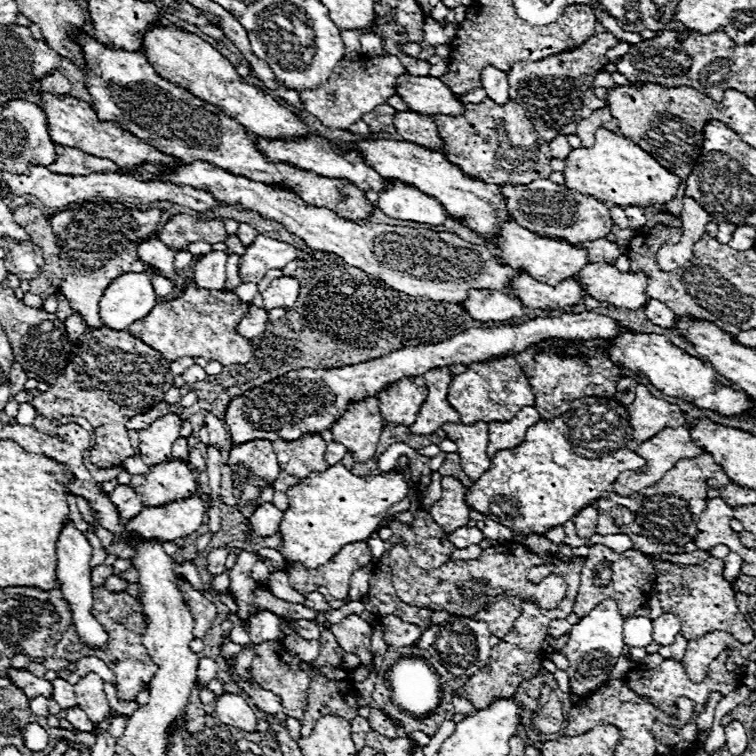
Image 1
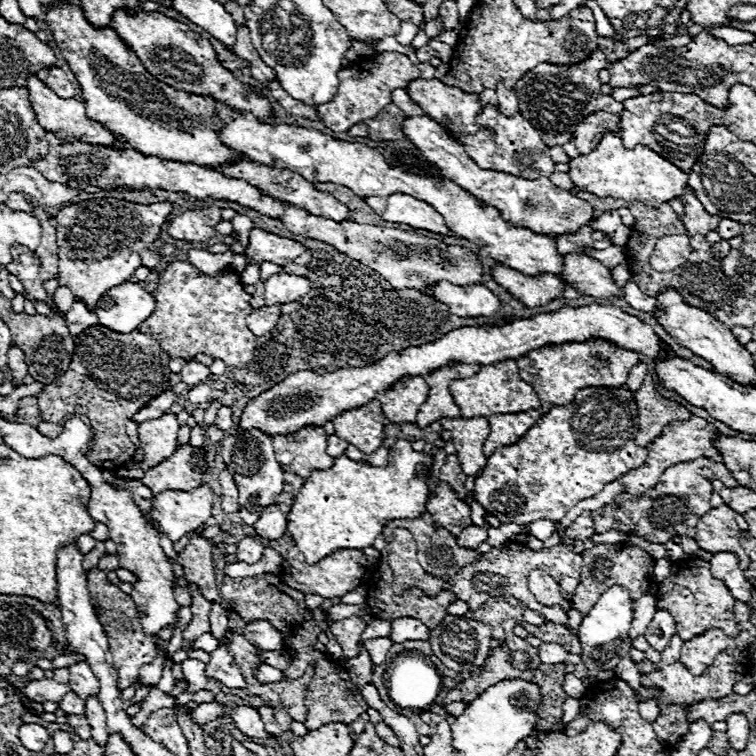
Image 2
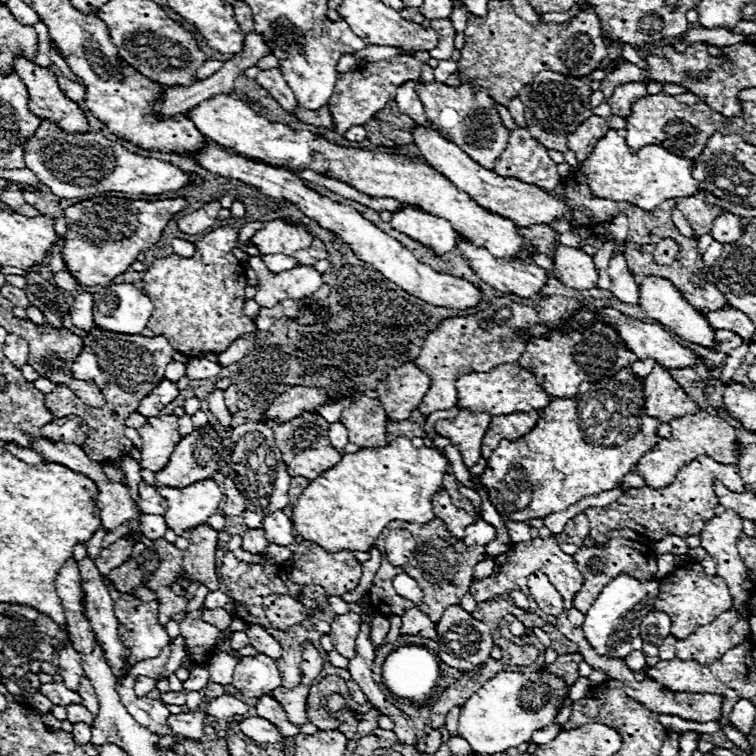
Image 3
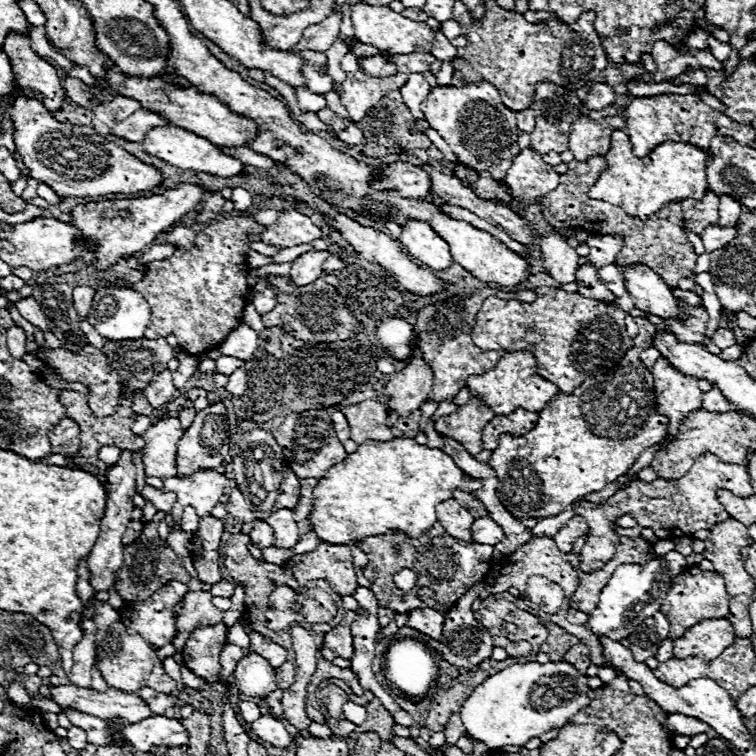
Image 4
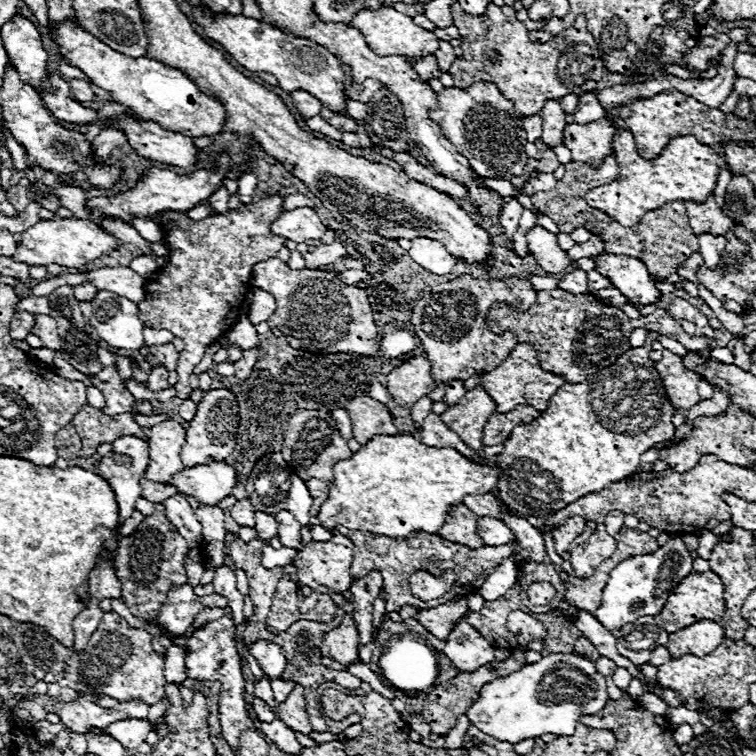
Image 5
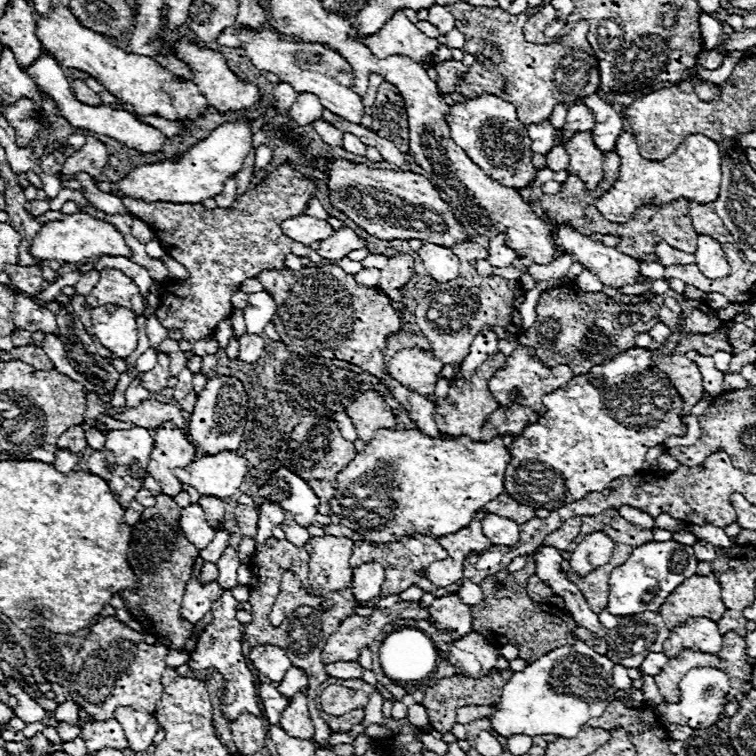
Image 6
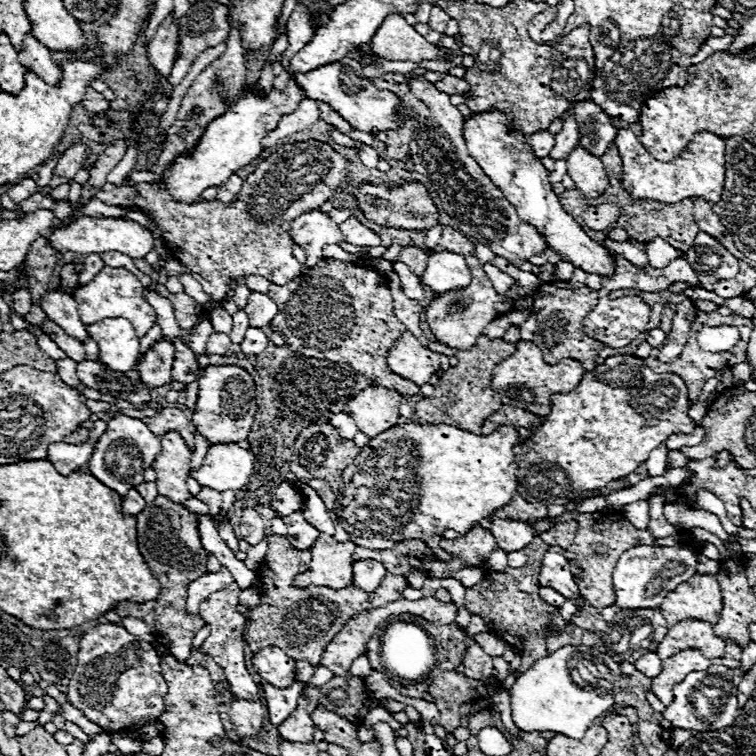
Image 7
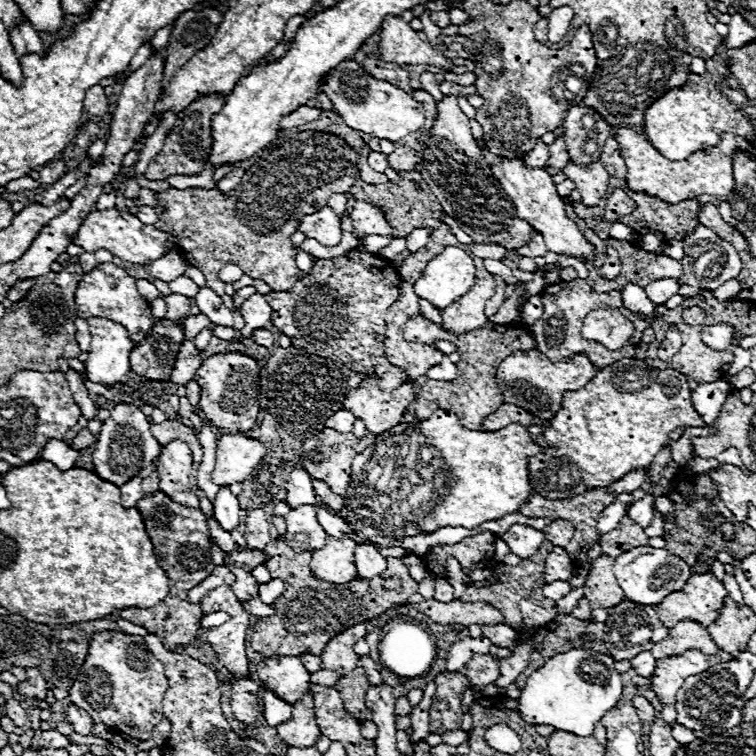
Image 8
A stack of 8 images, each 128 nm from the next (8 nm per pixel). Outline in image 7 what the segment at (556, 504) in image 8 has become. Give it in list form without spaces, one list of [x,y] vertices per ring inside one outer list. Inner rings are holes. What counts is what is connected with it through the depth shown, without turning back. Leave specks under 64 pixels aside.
[[[516,496],[510,504],[506,504],[502,508],[502,512],[508,516],[508,518],[518,518],[518,520],[530,520],[530,518],[546,518],[548,516],[548,506],[536,502],[536,504],[530,504],[526,502],[524,498]]]

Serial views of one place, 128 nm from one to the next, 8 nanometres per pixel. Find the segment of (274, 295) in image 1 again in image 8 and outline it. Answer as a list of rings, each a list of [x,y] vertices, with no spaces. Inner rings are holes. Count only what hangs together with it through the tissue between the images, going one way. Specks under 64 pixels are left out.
[[[358,200],[354,210],[352,210],[352,220],[354,220],[354,234],[356,238],[378,234],[378,236],[388,236],[392,234],[392,226],[384,218],[384,212],[380,206]],[[252,294],[252,296],[247,298],[244,304],[242,304],[241,315],[245,321],[242,332],[244,332],[244,336],[248,336],[252,330],[264,328],[264,326],[270,322],[272,310],[270,310],[268,302],[264,300],[264,296]]]

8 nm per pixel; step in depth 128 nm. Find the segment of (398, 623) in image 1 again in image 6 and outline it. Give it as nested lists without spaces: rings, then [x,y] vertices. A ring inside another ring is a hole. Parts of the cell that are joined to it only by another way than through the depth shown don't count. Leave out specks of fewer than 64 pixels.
[[[456,594],[436,598],[430,606],[430,616],[430,622],[434,622],[440,630],[448,630],[456,636],[466,636],[472,632],[470,608]]]

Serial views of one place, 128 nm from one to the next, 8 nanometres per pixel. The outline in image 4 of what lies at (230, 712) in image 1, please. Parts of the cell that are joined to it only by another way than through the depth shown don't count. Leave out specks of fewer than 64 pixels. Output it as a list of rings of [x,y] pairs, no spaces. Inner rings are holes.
[[[260,716],[256,722],[250,724],[250,728],[258,738],[270,742],[276,748],[288,748],[292,744],[292,738],[282,726],[282,722],[272,716]]]

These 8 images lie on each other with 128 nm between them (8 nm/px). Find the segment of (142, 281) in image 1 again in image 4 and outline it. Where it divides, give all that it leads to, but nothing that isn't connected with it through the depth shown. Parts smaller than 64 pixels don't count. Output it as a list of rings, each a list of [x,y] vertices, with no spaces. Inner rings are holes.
[[[100,288],[94,294],[94,302],[92,308],[88,312],[86,318],[100,336],[108,338],[108,340],[138,340],[144,338],[144,330],[150,322],[150,306],[146,304],[146,300],[136,292],[136,290],[128,290],[128,288]]]

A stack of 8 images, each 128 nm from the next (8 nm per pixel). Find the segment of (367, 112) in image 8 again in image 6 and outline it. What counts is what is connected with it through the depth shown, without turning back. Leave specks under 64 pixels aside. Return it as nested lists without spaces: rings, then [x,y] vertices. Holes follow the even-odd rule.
[[[230,26],[226,28],[220,36],[218,36],[218,44],[228,46],[228,48],[244,48],[246,54],[250,56],[250,60],[256,64],[256,68],[266,70],[266,72],[274,72],[280,76],[282,82],[290,84],[296,92],[312,92],[320,98],[322,106],[328,108],[332,114],[360,124],[362,116],[366,114],[366,106],[362,102],[362,98],[352,90],[352,68],[350,64],[334,50],[324,48],[322,44],[306,44],[306,42],[284,42],[278,40],[276,34],[264,30],[260,36],[252,38],[248,32],[236,36],[236,30]]]

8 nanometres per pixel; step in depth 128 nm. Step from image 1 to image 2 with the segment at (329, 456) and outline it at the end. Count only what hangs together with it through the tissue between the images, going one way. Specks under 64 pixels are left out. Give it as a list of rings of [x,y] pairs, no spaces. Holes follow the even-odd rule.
[[[336,434],[328,436],[328,454],[332,454],[334,458],[338,458],[340,454],[344,454],[346,446],[348,446],[348,442],[342,440],[342,438],[338,438]]]

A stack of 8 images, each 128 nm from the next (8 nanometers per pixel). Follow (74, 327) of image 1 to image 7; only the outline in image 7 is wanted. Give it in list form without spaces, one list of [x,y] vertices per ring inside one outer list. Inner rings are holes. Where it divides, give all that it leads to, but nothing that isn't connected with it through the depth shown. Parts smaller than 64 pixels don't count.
[[[90,254],[90,256],[86,256],[86,260],[84,260],[82,264],[84,264],[84,268],[82,268],[82,272],[78,274],[80,284],[90,282],[90,280],[104,268],[104,260],[100,258],[100,254]]]

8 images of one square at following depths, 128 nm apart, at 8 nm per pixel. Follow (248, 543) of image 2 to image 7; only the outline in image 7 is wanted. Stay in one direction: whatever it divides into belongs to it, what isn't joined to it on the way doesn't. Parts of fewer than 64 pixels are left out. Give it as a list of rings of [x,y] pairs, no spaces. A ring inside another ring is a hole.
[[[286,480],[282,482],[276,492],[274,492],[274,500],[270,504],[280,516],[286,516],[286,514],[292,514],[296,510],[302,510],[304,506],[304,494],[300,494],[296,488],[294,488],[294,482],[292,480]],[[262,540],[260,544],[256,544],[256,546],[250,546],[250,550],[246,552],[246,566],[250,566],[250,570],[254,570],[254,568],[258,568],[260,564],[262,564],[262,558],[266,556],[266,550],[268,550],[268,544],[266,544],[266,540]]]

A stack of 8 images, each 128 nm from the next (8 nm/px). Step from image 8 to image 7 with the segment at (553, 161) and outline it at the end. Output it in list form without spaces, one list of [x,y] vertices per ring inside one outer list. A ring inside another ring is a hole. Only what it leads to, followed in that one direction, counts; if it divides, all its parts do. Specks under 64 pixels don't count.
[[[568,114],[566,118],[562,118],[562,130],[554,136],[554,148],[550,152],[552,160],[560,160],[566,158],[570,154],[570,150],[574,150],[574,146],[578,146],[578,124],[574,120],[572,114]]]

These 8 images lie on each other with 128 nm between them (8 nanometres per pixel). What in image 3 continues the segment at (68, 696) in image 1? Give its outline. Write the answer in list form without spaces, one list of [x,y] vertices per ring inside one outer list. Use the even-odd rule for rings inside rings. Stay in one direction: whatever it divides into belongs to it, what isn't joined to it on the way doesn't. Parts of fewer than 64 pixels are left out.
[[[72,704],[72,706],[66,706],[66,710],[68,710],[68,720],[70,720],[72,724],[84,722],[84,724],[88,724],[88,726],[94,726],[94,714],[90,714],[84,706]]]

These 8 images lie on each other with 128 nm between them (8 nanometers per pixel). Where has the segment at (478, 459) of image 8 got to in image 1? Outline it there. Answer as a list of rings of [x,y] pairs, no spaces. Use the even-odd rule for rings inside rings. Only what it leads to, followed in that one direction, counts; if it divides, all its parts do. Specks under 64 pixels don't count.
[[[342,462],[324,472],[314,472],[302,478],[300,484],[286,490],[290,508],[284,512],[280,534],[284,540],[282,554],[288,562],[302,562],[304,566],[322,566],[342,546],[368,540],[376,528],[398,512],[410,508],[408,482],[404,480],[406,464],[378,476],[354,476]]]

